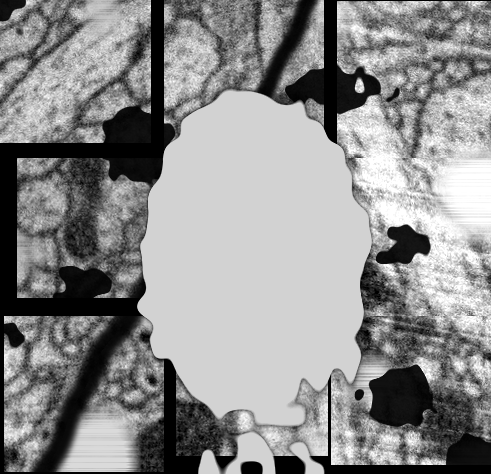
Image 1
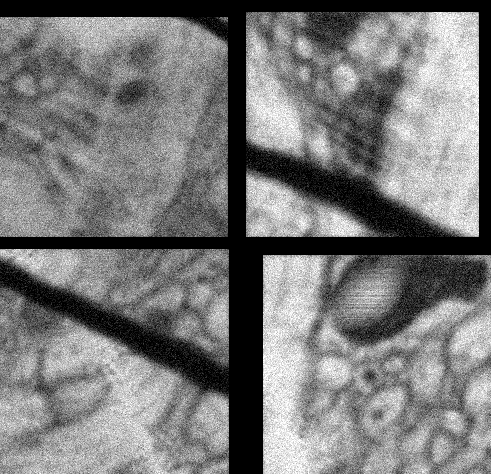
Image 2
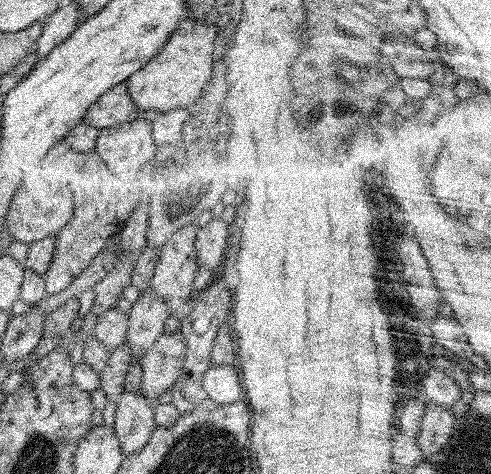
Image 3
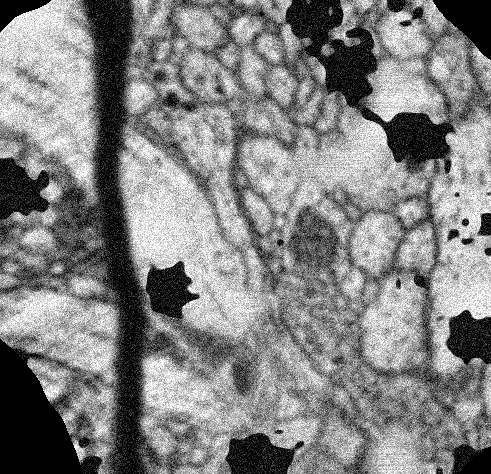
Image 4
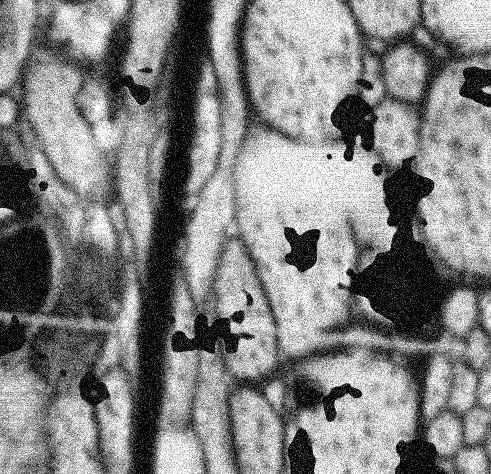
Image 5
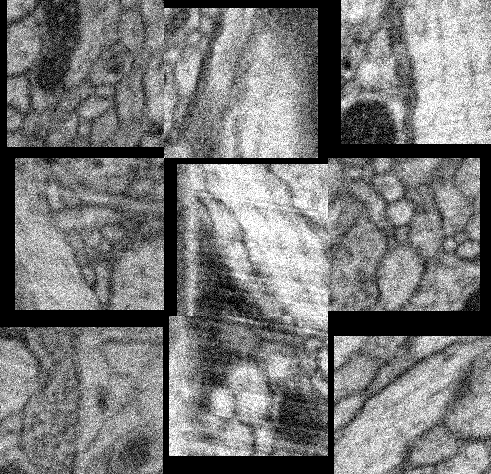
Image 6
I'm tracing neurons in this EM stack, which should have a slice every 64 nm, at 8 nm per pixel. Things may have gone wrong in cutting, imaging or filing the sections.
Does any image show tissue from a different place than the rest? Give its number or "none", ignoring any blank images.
5

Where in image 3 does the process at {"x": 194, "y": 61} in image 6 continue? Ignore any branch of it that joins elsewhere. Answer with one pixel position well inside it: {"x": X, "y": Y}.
{"x": 212, "y": 243}

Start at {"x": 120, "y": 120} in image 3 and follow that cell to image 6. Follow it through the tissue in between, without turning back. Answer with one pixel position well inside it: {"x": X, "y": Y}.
{"x": 432, "y": 445}

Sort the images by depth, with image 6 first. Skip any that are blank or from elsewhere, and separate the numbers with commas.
6, 1, 4, 2, 3

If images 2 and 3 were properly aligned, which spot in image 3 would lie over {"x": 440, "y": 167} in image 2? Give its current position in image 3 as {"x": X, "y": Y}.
{"x": 324, "y": 343}

